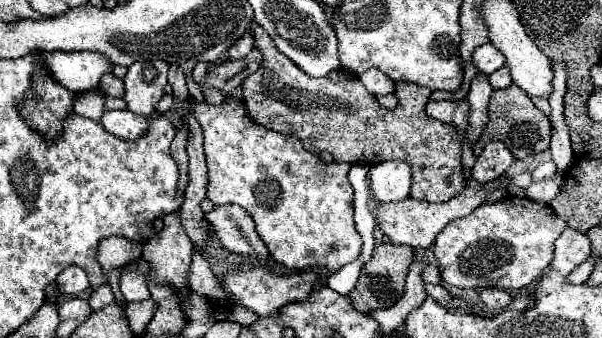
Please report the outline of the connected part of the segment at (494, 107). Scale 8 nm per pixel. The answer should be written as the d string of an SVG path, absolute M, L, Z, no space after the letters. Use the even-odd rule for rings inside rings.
M515 84L503 90L493 90L489 100L489 124L483 130L479 142L473 146L473 154L477 156L489 142L495 142L495 140L503 142L517 160L525 160L527 156L535 156L549 148L549 142L551 142L549 118Z

